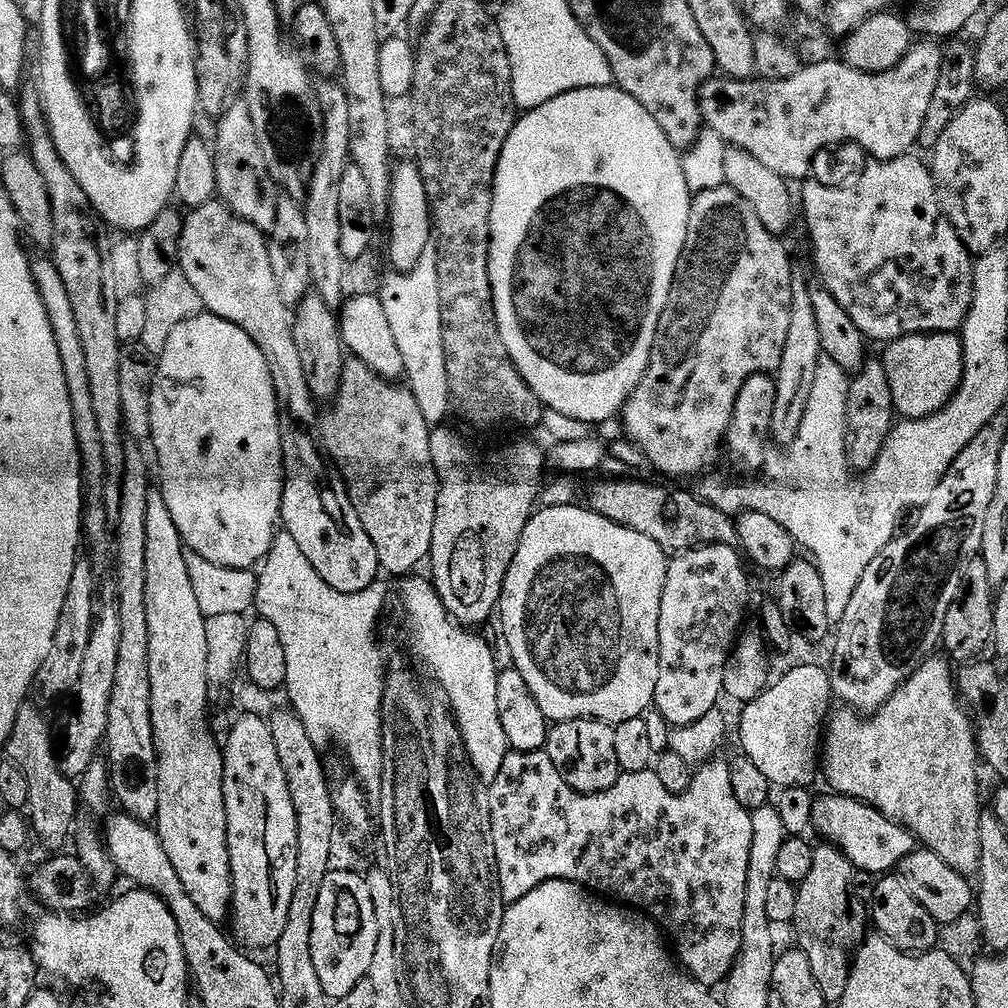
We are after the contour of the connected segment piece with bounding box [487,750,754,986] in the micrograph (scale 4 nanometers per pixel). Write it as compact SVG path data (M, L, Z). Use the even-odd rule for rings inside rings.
M509 751L508 757L502 762L498 778L494 778L494 782L487 785L492 837L496 851L496 870L500 874L500 893L505 905L518 902L523 896L530 894L530 890L542 886L548 880L570 880L573 884L579 884L609 901L651 916L670 941L675 959L682 965L683 971L693 976L699 984L723 985L732 972L732 967L736 965L742 946L742 914L746 910L746 878L750 870L750 842L754 831L751 825L752 812L745 809L734 796L734 787L731 786L731 763L727 759L725 761L720 759L713 758L708 763L699 765L690 782L690 790L675 796L670 794L670 790L666 790L666 786L662 786L662 782L658 782L658 774L654 770L621 772L618 782L614 782L614 786L610 786L610 790L605 792L576 792L570 786L566 786L562 774L554 770L554 762L550 762L547 751Z

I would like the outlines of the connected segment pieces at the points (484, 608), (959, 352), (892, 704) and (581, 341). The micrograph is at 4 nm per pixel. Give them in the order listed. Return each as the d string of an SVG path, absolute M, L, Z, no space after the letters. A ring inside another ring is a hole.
M436 426L430 431L430 458L434 462L436 477L440 480L434 514L430 579L449 617L472 630L477 627L475 624L484 624L491 616L493 619L499 609L506 574L510 570L510 562L514 562L522 530L526 530L528 520L538 508L542 481L545 479L546 452L532 440L520 440L501 452L479 456L454 429L448 427Z
M923 332L917 336L903 336L901 340L893 340L887 345L888 348L882 353L882 359L884 362L884 369L886 370L886 378L890 378L890 394L892 395L892 401L896 407L897 413L904 420L921 420L927 416L932 416L935 412L940 412L952 401L952 396L956 391L960 389L960 383L962 382L962 374L964 373L964 347L960 341L959 335L955 332Z
M930 658L927 662L908 679L900 689L894 693L885 704L879 708L875 714L869 715L867 718L861 718L857 713L851 710L840 710L836 717L833 715L826 724L826 735L822 740L822 776L828 779L828 784L833 793L849 796L855 800L860 800L863 804L868 804L874 810L878 810L886 818L890 818L896 824L907 828L917 841L927 851L938 854L938 858L942 858L942 862L946 862L946 866L950 866L954 870L958 870L966 877L972 878L979 873L980 870L980 843L978 842L978 822L980 821L980 813L982 805L980 805L980 768L982 769L982 761L980 752L976 748L976 729L974 727L973 717L970 712L963 708L961 693L952 685L952 672L948 669L949 661L936 660Z
M575 88L542 106L525 111L510 130L506 146L498 162L498 170L492 187L490 210L490 286L494 298L494 310L502 342L522 374L522 378L534 390L545 409L557 412L568 420L581 420L584 424L600 424L619 413L628 402L632 391L642 382L648 369L658 322L666 302L670 298L672 283L686 246L686 230L692 213L694 193L688 189L681 153L662 134L662 126L646 114L646 109L621 88Z

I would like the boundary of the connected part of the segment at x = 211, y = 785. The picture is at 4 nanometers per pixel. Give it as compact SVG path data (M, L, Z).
M154 490L150 494L150 502L146 502L146 622L150 626L150 698L152 699L152 729L154 730L154 746L156 747L156 759L160 761L158 766L158 814L154 821L154 827L160 836L162 846L166 846L166 855L170 857L170 863L174 865L174 870L178 870L178 878L182 878L182 886L186 890L186 894L190 894L190 902L194 902L194 906L198 906L198 910L202 910L202 914L206 914L208 920L214 921L217 926L223 925L229 919L230 909L232 907L232 867L230 866L230 850L228 849L228 823L226 822L226 798L224 797L224 754L222 751L221 741L216 741L214 733L208 729L208 691L210 685L206 678L206 617L202 614L202 609L198 606L198 597L194 594L194 586L190 583L190 574L186 570L186 549L184 540L178 534L178 526L174 526L174 518L170 518L170 506L166 506L164 496L159 490Z

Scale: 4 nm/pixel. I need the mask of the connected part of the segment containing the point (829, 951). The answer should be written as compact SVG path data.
M824 842L816 848L814 863L810 874L798 886L798 910L794 921L794 929L800 935L798 947L804 951L806 958L810 958L810 970L814 970L814 982L818 990L822 990L822 998L825 1005L839 1005L842 994L846 994L846 982L850 982L850 970L852 969L853 953L864 943L866 931L870 924L870 912L866 904L854 896L852 879L857 869L851 862L831 844Z

